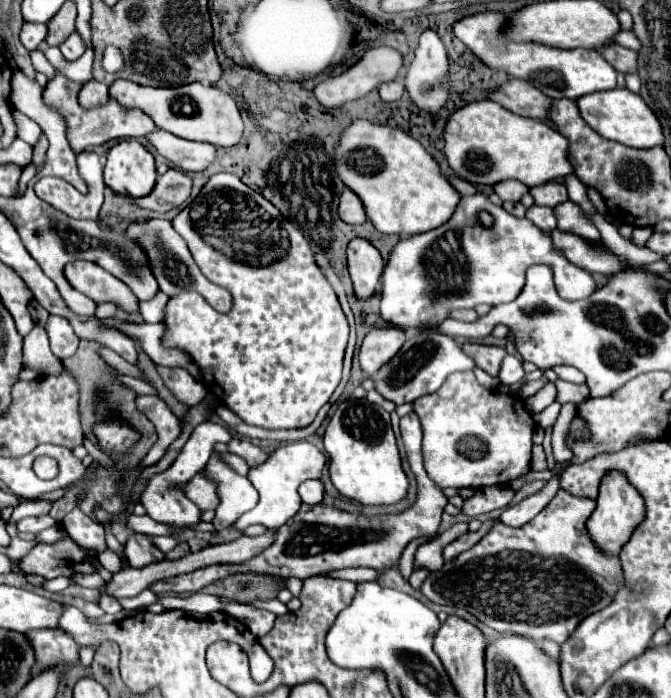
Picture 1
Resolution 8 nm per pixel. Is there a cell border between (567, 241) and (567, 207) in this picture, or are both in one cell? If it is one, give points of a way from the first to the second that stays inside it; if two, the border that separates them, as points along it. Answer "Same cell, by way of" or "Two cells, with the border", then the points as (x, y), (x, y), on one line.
Two cells, with the border (556, 227), (562, 231), (574, 232), (575, 234), (585, 237), (587, 240), (590, 241), (599, 241), (601, 238)

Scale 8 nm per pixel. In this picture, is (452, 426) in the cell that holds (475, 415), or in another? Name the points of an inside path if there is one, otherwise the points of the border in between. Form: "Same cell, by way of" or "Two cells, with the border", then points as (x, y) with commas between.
Same cell, by way of (464, 425)

